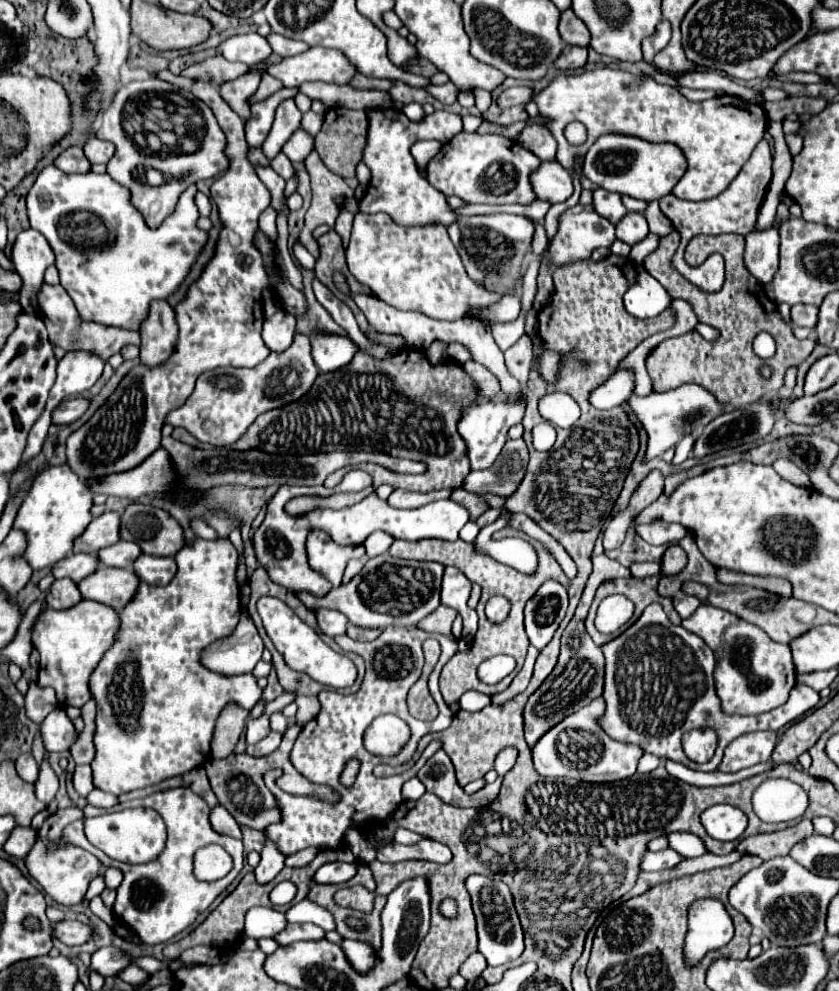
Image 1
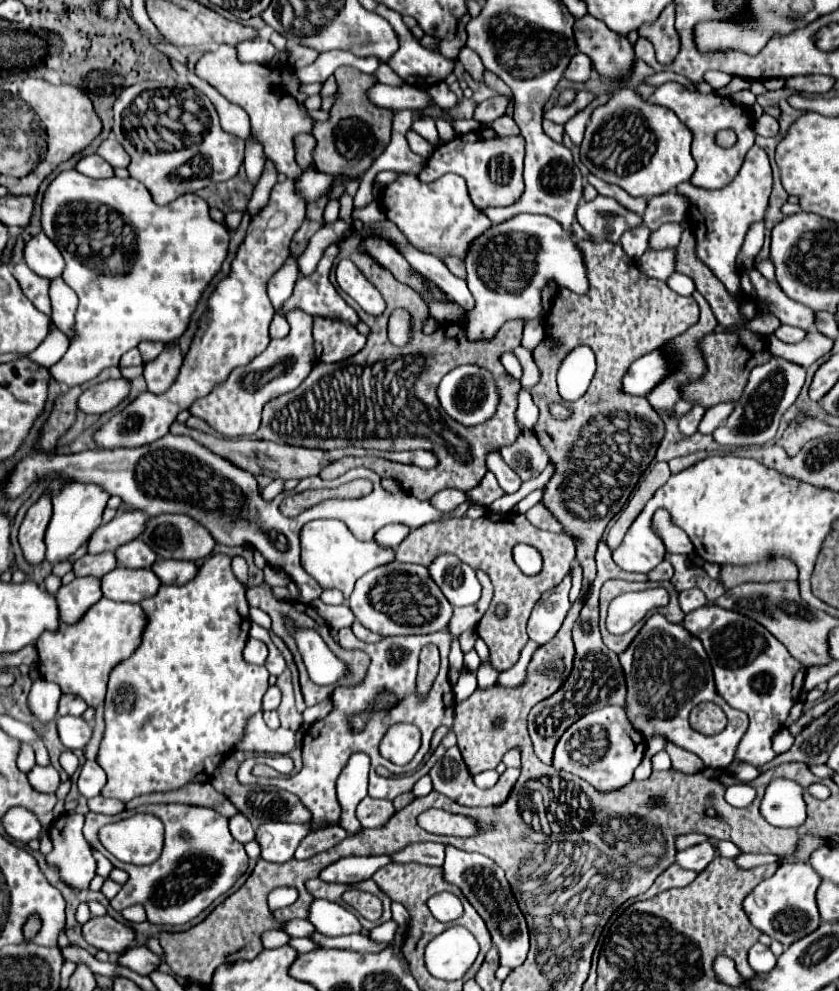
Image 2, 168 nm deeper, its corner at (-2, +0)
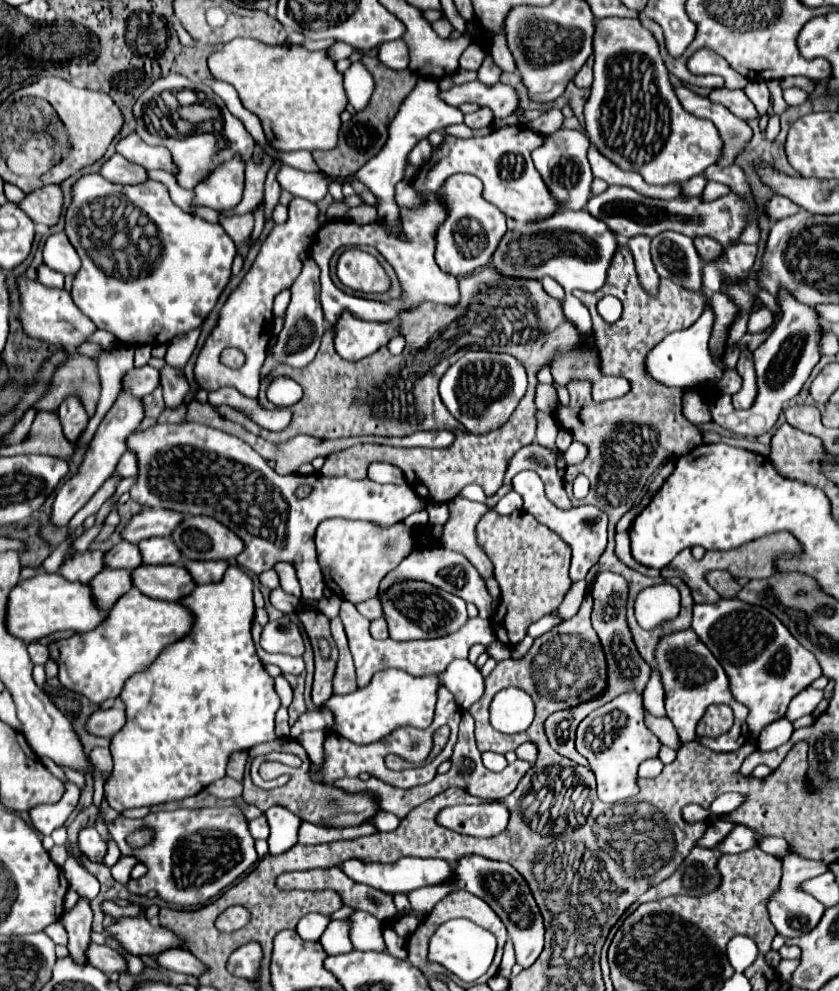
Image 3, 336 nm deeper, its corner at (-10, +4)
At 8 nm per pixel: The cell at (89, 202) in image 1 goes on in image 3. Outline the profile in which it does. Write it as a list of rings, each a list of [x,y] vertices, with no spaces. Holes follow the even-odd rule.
[[[87,173],[87,175],[83,175],[83,177],[79,177],[79,179],[75,181],[75,185],[73,185],[73,189],[71,189],[71,205],[69,205],[67,211],[65,211],[65,235],[69,237],[71,245],[75,247],[75,251],[77,251],[79,257],[81,257],[81,271],[75,273],[73,287],[71,287],[71,297],[73,297],[73,303],[83,311],[83,315],[87,315],[87,317],[95,323],[97,329],[103,329],[103,331],[113,333],[115,339],[117,339],[117,343],[125,343],[125,345],[161,345],[161,343],[169,343],[175,335],[189,333],[189,331],[201,327],[201,323],[205,321],[205,317],[207,317],[207,315],[211,313],[211,309],[215,307],[221,291],[225,289],[225,285],[227,285],[227,281],[229,281],[229,277],[231,277],[231,261],[233,261],[237,249],[235,249],[233,239],[225,233],[225,229],[223,229],[219,223],[209,223],[209,221],[205,221],[205,219],[201,219],[201,217],[195,217],[195,215],[189,215],[189,213],[181,211],[181,209],[171,201],[169,191],[167,191],[167,187],[165,187],[163,183],[159,183],[159,181],[147,181],[147,183],[143,183],[143,185],[135,185],[135,187],[143,187],[143,189],[141,189],[141,195],[129,197],[129,195],[125,193],[125,191],[127,191],[125,185],[115,185],[115,183],[107,181],[107,179],[103,179],[99,173]],[[127,205],[133,205],[135,211],[141,211],[141,217],[149,219],[149,221],[155,225],[153,229],[149,229],[149,225],[143,223],[143,219],[141,219],[141,221],[135,219],[135,225],[139,225],[141,235],[137,235],[135,239],[131,239],[131,251],[119,249],[121,245],[113,247],[115,243],[111,241],[113,233],[119,231],[121,225],[125,225],[125,221],[127,221],[125,215],[123,215]]]

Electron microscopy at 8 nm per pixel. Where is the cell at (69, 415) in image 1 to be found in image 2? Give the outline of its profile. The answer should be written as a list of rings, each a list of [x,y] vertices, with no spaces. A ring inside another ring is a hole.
[[[125,377],[107,379],[99,385],[93,385],[79,397],[79,409],[83,413],[107,413],[115,409],[131,391],[131,383]]]

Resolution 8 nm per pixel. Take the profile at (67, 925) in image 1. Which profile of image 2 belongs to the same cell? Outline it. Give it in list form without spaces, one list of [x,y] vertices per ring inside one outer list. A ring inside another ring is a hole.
[[[109,915],[91,917],[83,925],[83,937],[93,947],[107,953],[125,953],[135,943],[135,931]]]

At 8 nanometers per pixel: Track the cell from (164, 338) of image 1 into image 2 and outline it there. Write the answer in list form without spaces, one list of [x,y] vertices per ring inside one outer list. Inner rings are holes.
[[[179,345],[163,349],[163,353],[157,359],[149,361],[143,373],[149,391],[153,395],[163,395],[175,383],[181,363],[183,363],[183,355],[181,355]]]

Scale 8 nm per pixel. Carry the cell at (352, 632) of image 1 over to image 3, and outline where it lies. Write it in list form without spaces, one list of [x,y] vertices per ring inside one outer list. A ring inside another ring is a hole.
[[[375,619],[375,621],[371,621],[371,635],[373,635],[375,639],[387,639],[387,637],[389,637],[385,619]]]

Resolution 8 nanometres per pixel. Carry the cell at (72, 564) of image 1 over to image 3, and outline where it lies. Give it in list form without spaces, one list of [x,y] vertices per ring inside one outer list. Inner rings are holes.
[[[121,541],[117,543],[113,549],[109,549],[107,553],[107,567],[109,569],[135,569],[141,565],[141,553],[137,549],[137,545]]]

